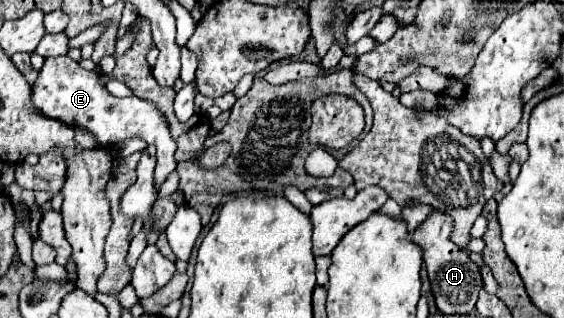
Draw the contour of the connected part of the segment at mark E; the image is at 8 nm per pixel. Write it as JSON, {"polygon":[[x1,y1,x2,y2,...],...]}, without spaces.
{"polygon":[[69,55,45,59,41,73,33,85,33,107,51,119,59,119,71,127,85,129,97,137,97,143,103,147,111,147,119,141,139,137,147,145,157,147,157,173,167,175,175,169,175,141,169,133,169,123,149,99,137,99,137,95,129,95,125,99,115,97,101,83,101,75,97,71,87,71,77,65]]}

